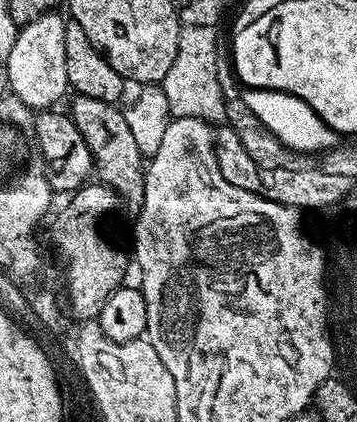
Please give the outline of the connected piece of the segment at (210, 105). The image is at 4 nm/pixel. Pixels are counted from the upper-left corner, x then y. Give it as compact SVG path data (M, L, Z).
M182 25L179 28L176 59L160 82L171 118L196 118L211 125L225 122L225 99L217 77L218 39L217 30L211 25Z

